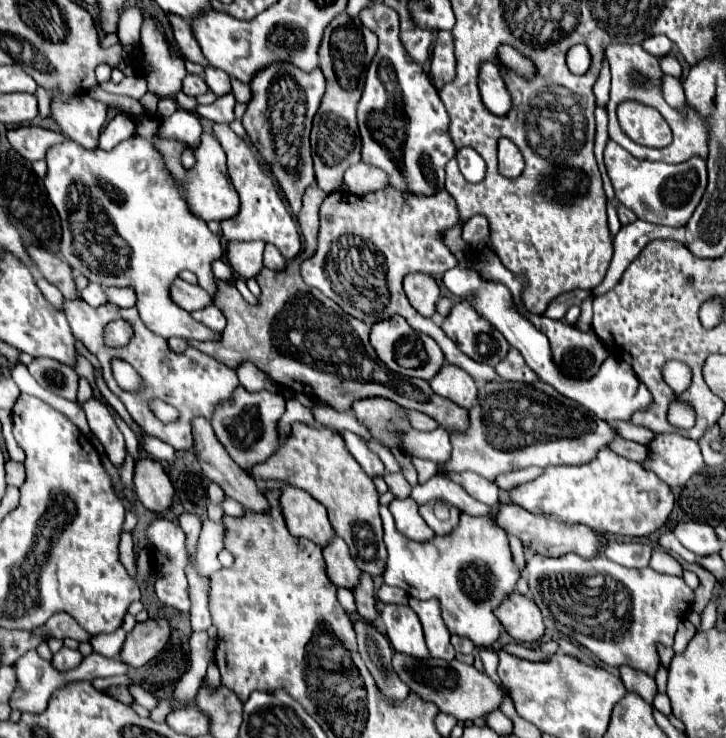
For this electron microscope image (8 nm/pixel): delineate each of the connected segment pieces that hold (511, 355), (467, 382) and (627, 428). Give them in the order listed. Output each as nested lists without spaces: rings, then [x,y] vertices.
[[[510,349],[508,355],[502,359],[500,365],[494,367],[500,379],[504,381],[520,381],[520,383],[534,383],[538,381],[538,375],[524,363],[520,351]]]
[[[450,363],[442,365],[442,369],[436,373],[430,385],[436,395],[450,399],[464,409],[470,409],[478,397],[474,379],[470,375],[464,375],[460,367],[452,367]]]
[[[618,421],[618,423],[610,423],[610,425],[616,431],[616,435],[620,435],[624,439],[630,439],[630,441],[636,441],[636,443],[648,443],[654,437],[652,431],[648,431],[644,427],[638,427],[630,421]]]

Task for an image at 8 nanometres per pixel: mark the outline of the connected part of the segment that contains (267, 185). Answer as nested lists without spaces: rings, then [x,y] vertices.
[[[214,125],[214,135],[226,151],[228,177],[230,177],[230,183],[234,185],[234,189],[240,197],[238,215],[220,222],[224,239],[228,243],[232,243],[232,241],[256,241],[256,239],[264,241],[264,243],[272,243],[280,249],[280,253],[288,261],[294,259],[302,251],[302,239],[300,239],[300,233],[298,233],[298,223],[290,215],[290,211],[286,209],[272,175],[262,171],[262,163],[260,163],[256,149],[244,139],[242,139],[242,149],[238,149],[240,139],[232,133],[232,129],[228,125]]]

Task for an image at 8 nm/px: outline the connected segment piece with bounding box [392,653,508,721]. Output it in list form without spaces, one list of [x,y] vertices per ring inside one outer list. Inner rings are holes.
[[[394,653],[392,667],[412,691],[416,691],[422,699],[436,703],[442,713],[450,713],[458,721],[468,721],[468,719],[472,721],[500,709],[504,695],[508,695],[508,689],[504,685],[496,685],[486,673],[476,671],[474,665],[466,665],[456,659],[444,661],[430,657],[418,661],[414,657]]]

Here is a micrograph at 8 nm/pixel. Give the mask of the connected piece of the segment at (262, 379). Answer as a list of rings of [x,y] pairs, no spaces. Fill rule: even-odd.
[[[244,363],[242,367],[236,369],[238,373],[238,379],[240,379],[240,385],[246,389],[246,391],[272,391],[276,393],[276,385],[272,383],[272,379],[268,379],[264,373],[260,373],[258,367],[254,367],[252,363]]]

